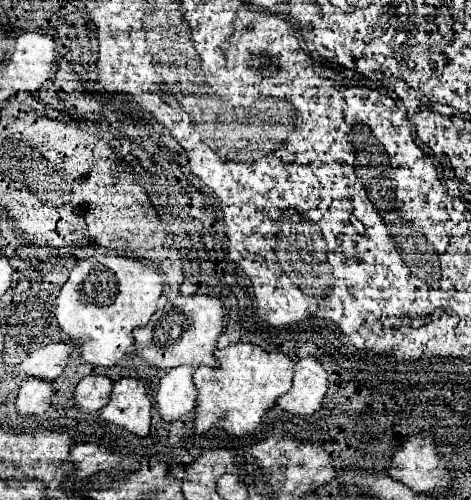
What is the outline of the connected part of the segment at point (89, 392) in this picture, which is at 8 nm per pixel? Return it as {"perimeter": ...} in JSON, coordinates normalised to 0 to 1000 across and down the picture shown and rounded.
{"perimeter":[[[185,750],[159,778],[159,806],[172,822],[210,822],[236,794],[240,762],[227,750]]]}

